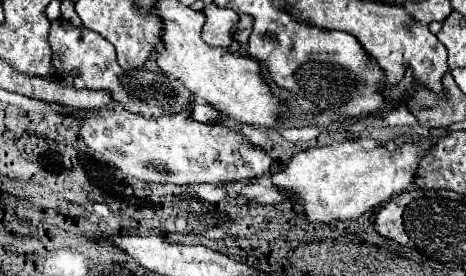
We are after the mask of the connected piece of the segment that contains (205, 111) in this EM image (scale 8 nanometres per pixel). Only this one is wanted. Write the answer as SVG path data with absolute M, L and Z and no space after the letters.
M199 100L191 101L190 112L192 117L198 122L214 124L220 119L220 114L211 105L200 103Z

